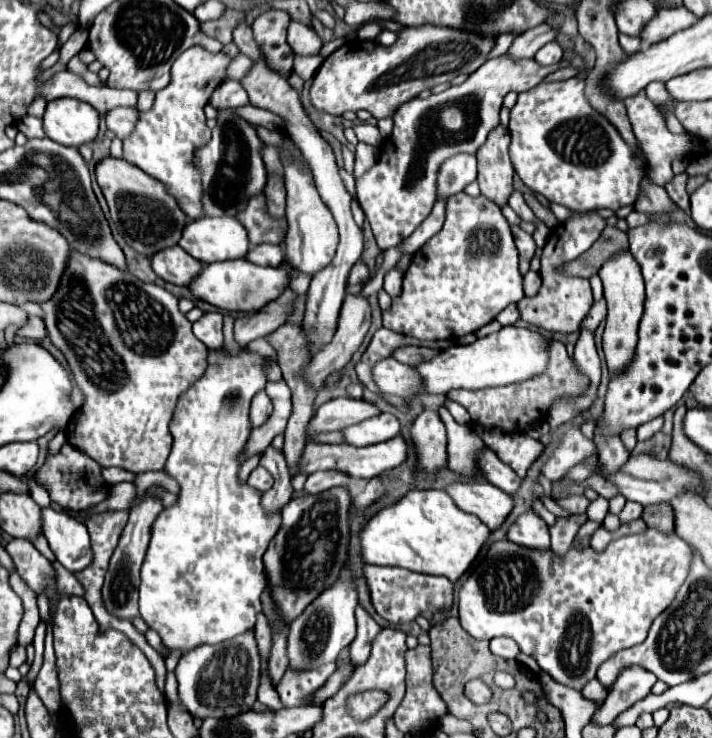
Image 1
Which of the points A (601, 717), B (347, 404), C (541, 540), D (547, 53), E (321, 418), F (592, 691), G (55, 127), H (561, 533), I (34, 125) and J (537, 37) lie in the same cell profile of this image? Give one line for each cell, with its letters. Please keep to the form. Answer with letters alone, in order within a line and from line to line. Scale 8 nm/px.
A
B E
C
D
F
G
H
I
J

